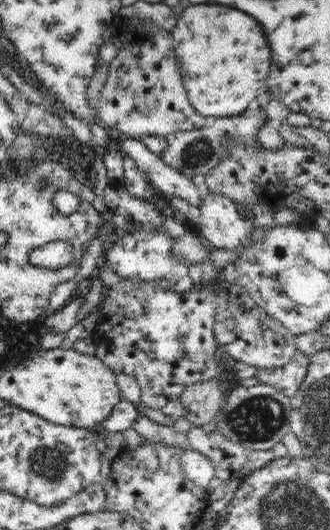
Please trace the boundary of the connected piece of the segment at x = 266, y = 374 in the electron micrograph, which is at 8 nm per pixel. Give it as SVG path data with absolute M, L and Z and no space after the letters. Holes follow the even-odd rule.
M297 350L294 357L280 368L257 368L257 378L292 397L300 389L310 365L309 355ZM280 373L280 375L272 375Z

